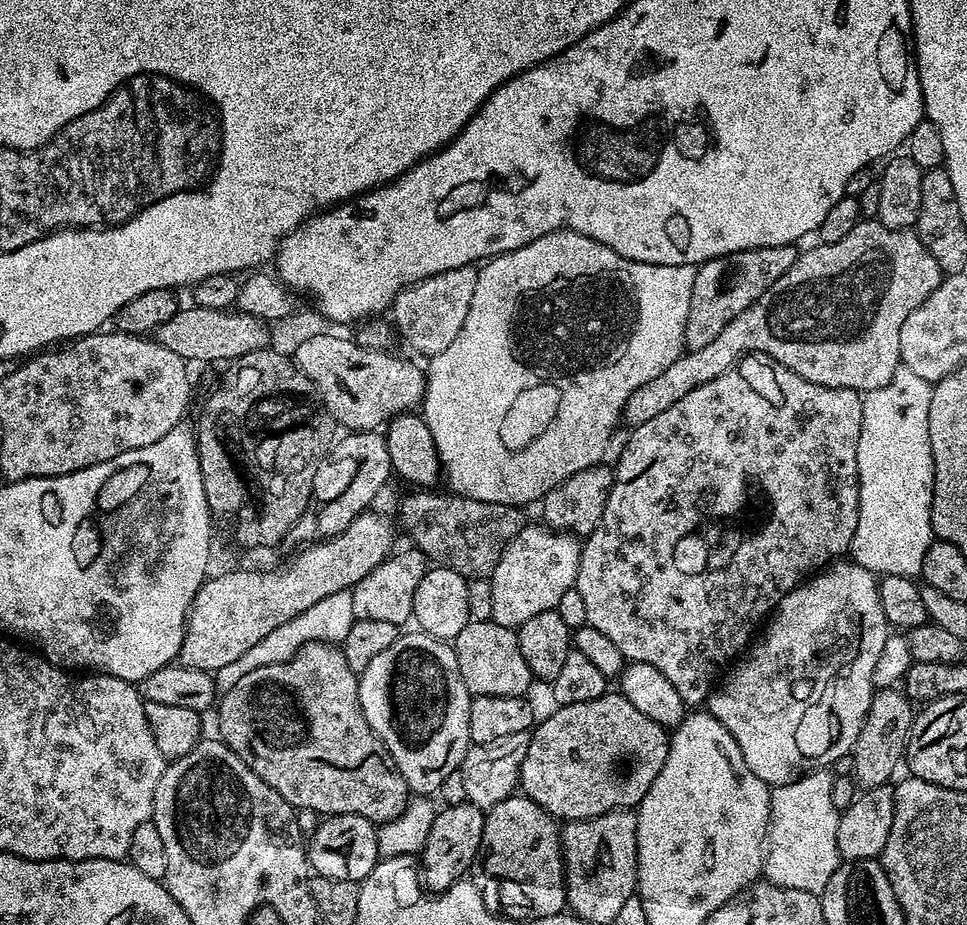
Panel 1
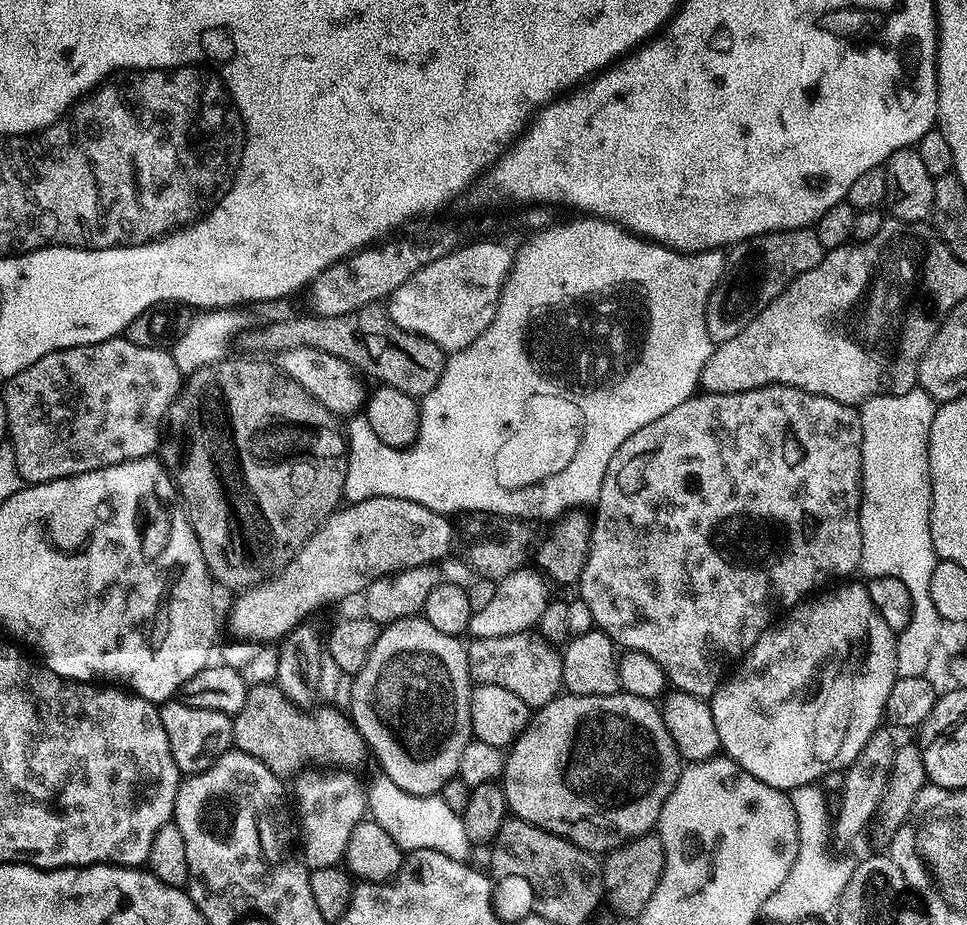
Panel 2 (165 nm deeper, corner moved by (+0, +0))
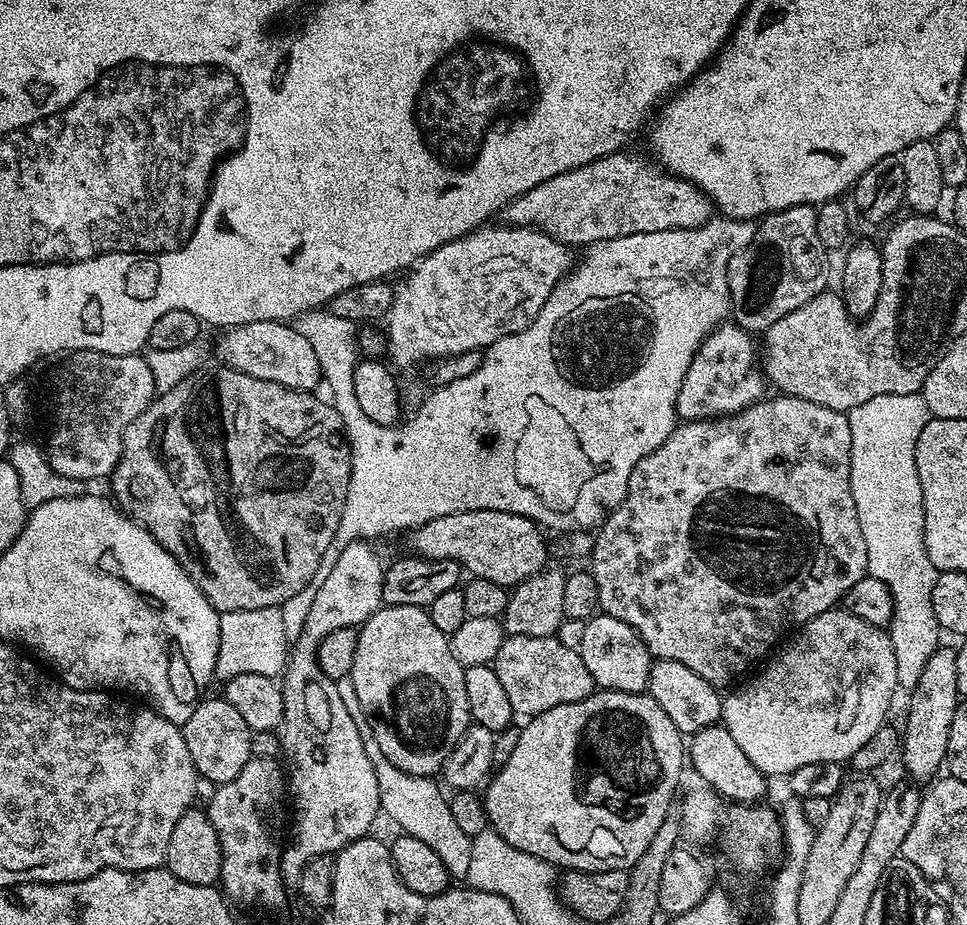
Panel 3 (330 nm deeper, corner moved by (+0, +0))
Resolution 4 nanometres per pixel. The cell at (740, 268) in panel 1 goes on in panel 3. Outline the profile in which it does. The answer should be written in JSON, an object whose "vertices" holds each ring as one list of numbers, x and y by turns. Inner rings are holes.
{"vertices":[[799,204,763,217,752,241,730,258,731,319,749,334,763,334,778,318,798,310,798,306,829,287,828,256,822,238,818,238,813,205]]}

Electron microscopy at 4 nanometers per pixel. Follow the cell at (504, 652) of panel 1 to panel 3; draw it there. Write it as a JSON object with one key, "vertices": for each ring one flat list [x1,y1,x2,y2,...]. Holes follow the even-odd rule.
{"vertices":[[505,635,498,654,490,667,498,674,498,682,510,698,510,706,517,717,531,718,554,706,582,702,594,691,592,675,586,670,579,651,562,646,554,636,509,636]]}

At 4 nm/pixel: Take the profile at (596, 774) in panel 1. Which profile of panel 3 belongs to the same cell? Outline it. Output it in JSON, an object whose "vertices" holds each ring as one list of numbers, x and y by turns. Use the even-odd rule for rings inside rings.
{"vertices":[[607,690,593,691,592,695,582,702,554,706,554,710,546,710,542,714,533,716,525,724,528,725,520,728,518,746,514,746,514,754,510,754,506,763,499,765,498,771,487,781,482,792,491,831,496,832,506,842,510,842,510,846,531,856,537,856,545,864,551,864,560,870,605,872,619,868,631,869,632,865,638,862,638,858,646,854,646,846,654,842,654,834,658,834,658,826,662,826,666,814,674,806,675,800,672,799,676,796,676,787,680,784,680,775,683,774,684,768,686,772,686,740,678,730,678,726,670,722,666,710,662,710,662,706,658,706,658,702,654,702,652,696,639,692]]}

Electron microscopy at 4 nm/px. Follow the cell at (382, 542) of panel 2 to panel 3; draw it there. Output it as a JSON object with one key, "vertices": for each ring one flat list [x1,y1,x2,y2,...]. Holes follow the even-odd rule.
{"vertices":[[462,510,411,529,411,551,426,560,452,560,469,577,515,586,549,563,550,548,546,540,544,544,543,534,534,521,518,514,498,510]]}

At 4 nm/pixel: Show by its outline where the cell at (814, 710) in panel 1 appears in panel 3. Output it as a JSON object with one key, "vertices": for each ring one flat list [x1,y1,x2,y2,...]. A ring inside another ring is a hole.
{"vertices":[[845,610,840,616,840,636,860,636,860,648,856,648,856,652,852,652,852,656,848,656,848,668,844,668,844,676,856,676,856,680,760,680,753,675,749,679,749,684,741,683,737,692,729,691,722,700,722,723,725,728,730,730,730,734,734,738,734,742,738,742,738,746,746,753,746,758,750,758,750,762,754,762,754,766,758,766,758,770,763,772,765,777,782,776,788,778,792,772,812,763,834,763,851,761,852,755,863,746,871,736,876,733,879,728,885,727,888,716,888,707,892,704,892,695,898,692,898,662,894,662,894,646,892,645,892,637,883,628,875,628,870,622,866,622,862,618,858,618,854,613]]}

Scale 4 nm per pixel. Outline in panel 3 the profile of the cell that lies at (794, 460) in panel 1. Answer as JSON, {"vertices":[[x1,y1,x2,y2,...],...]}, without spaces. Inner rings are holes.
{"vertices":[[776,394,773,395,773,397,773,400,771,400,771,398,765,398,756,404,750,405,749,408,744,408,741,412,733,412,731,416,677,423,676,428,666,438,666,442,662,442,662,446,658,446,658,450,646,454,640,459,638,466,634,466,634,470,630,474,626,498,611,512,608,519,600,525,598,531,595,533,596,541,592,547,592,555,590,557,590,563,592,563,592,565,590,565,590,571,596,583,596,589,598,590,599,611,603,613,603,615,613,616,629,624,634,631,640,635,642,642,648,647,648,651,652,653,655,659,682,662,682,666,690,666,690,670,694,670,694,674,698,674,698,678,706,678,706,682,710,682,718,690,727,689,729,687,727,684,730,683,731,680,737,679,736,681,739,681,741,679,739,676,742,675,755,660,761,659,760,661,763,661,765,657,785,639,784,632,789,631,788,633,791,633,797,626,807,624,808,621,815,618,818,614,822,614,826,609,837,607,838,602,843,601,844,596,852,589,854,582,861,580,868,571,866,538,862,534,862,526,858,522,858,510,856,509,854,494,852,493,852,431,850,430,850,422,848,421,847,415,838,410,830,410,826,406,818,406,818,402,806,402,806,398,794,398,793,396,783,394]]}

